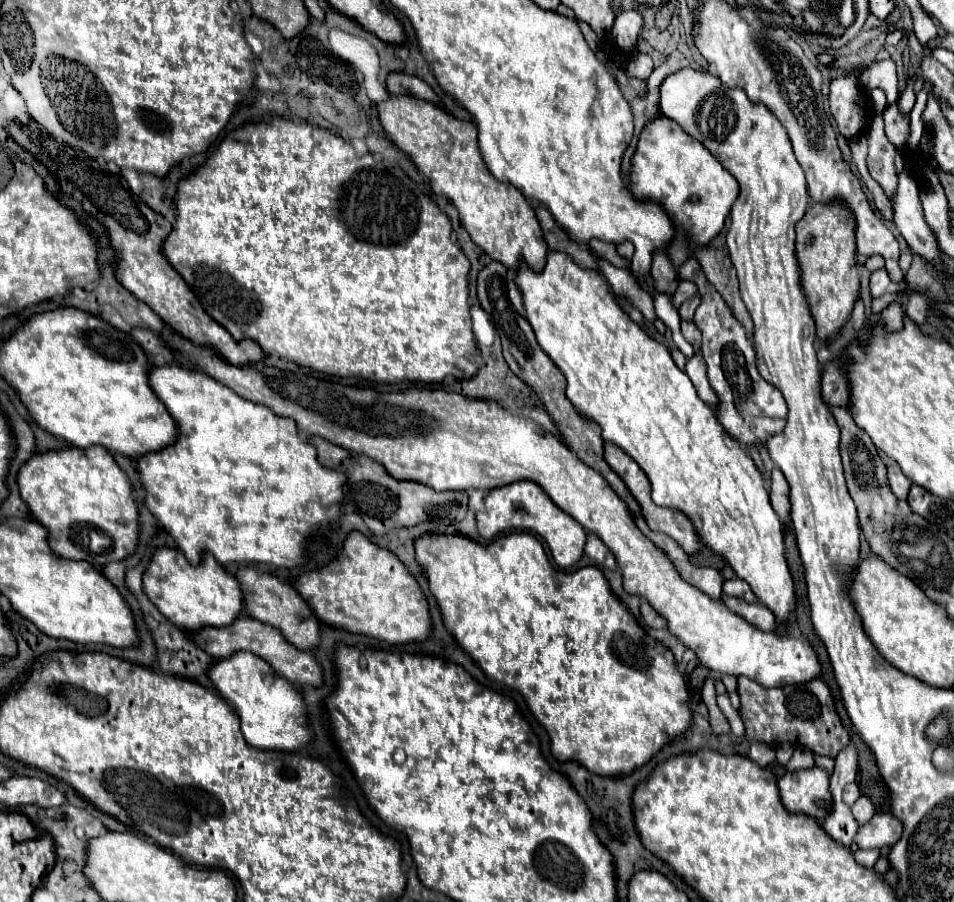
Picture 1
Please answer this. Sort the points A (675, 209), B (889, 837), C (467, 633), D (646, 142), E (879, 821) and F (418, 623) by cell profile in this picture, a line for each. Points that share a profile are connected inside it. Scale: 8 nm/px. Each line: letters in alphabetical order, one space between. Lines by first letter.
A D
B E
C
F

